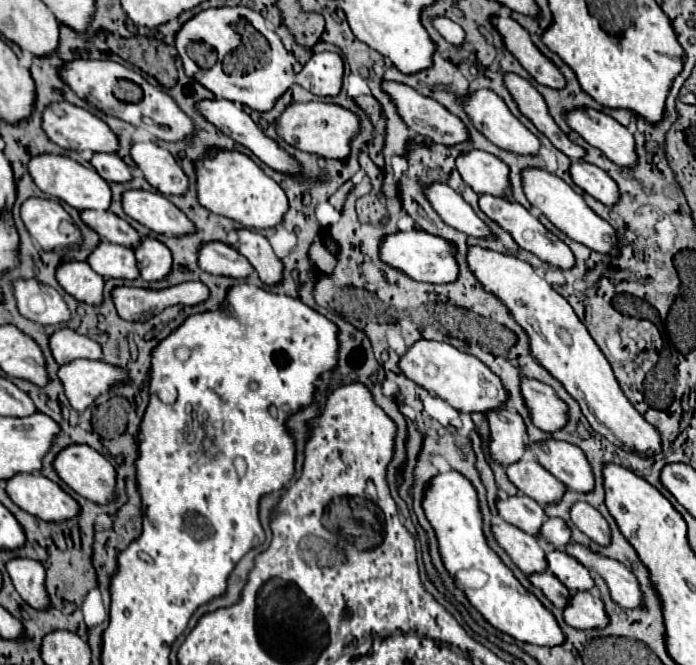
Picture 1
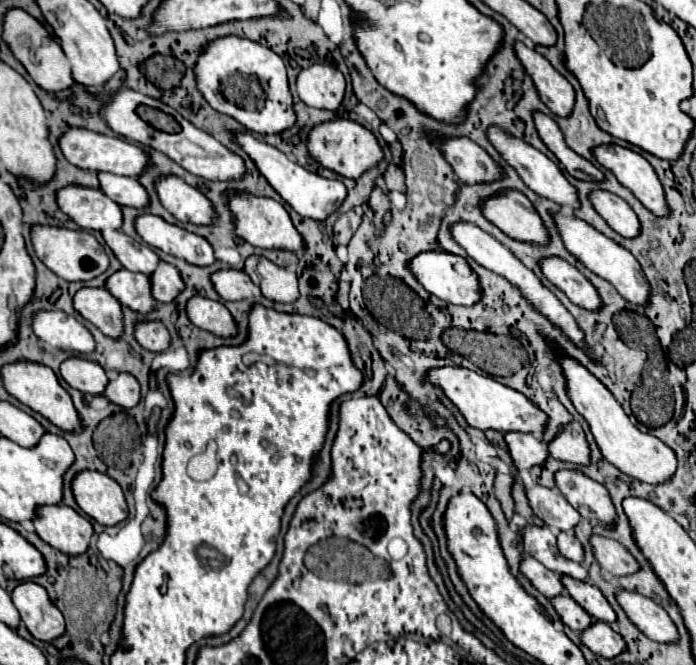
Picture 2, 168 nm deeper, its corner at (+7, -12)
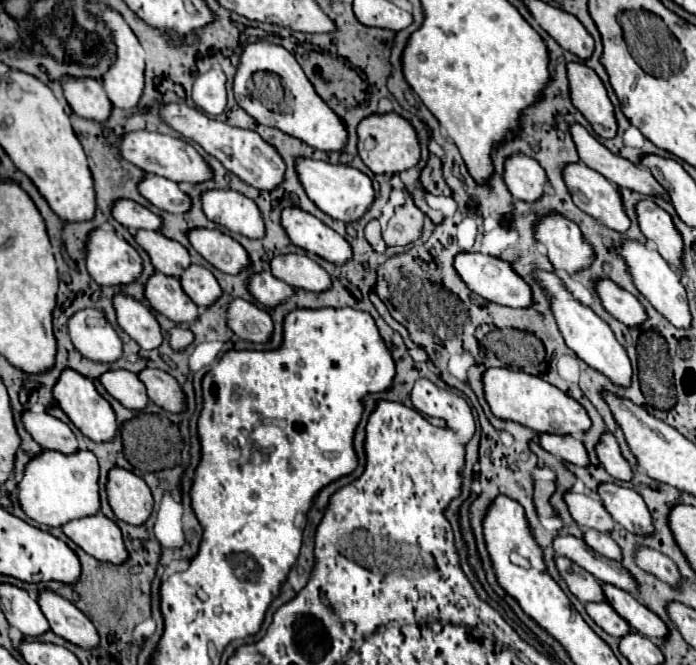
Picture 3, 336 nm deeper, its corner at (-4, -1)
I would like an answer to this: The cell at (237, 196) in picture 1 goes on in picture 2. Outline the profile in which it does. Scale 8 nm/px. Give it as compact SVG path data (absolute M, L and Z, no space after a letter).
M248 192L236 196L230 196L230 208L236 216L236 234L250 242L256 248L268 248L268 250L288 250L288 252L300 252L304 250L304 240L300 232L294 228L288 212L280 202L274 202L272 198L258 198Z

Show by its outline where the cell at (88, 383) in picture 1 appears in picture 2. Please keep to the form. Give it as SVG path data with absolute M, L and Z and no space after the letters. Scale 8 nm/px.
M118 374L108 382L104 398L122 408L134 408L140 402L140 384L132 374Z

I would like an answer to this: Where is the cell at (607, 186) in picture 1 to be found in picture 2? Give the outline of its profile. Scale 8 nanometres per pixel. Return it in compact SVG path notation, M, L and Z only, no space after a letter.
M594 190L594 192L590 192L590 198L592 198L592 204L598 210L598 214L620 236L636 238L640 234L640 220L636 216L636 212L628 206L626 200L622 200L616 194L610 194L606 190Z

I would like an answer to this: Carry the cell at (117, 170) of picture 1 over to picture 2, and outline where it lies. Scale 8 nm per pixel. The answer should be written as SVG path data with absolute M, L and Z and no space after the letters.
M100 172L98 178L102 184L102 192L108 198L112 198L116 204L132 206L132 208L150 206L150 196L136 178L116 176L116 174L108 174L108 172Z

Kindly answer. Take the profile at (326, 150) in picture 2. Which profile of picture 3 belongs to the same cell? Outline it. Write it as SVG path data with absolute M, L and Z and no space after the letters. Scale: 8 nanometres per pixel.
M375 113L361 119L361 123L357 125L357 151L363 163L375 175L399 173L417 165L419 161L419 141L415 137L415 129L397 113Z

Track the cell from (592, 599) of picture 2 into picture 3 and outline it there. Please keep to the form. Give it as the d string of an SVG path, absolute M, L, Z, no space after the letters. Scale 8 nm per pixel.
M601 583L601 589L605 595L605 601L641 635L665 637L669 633L665 623L655 613L651 613L645 605L641 605L631 593L609 583Z

